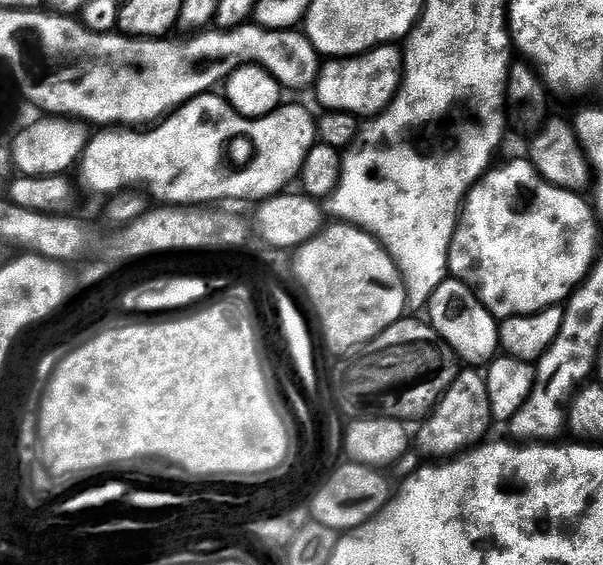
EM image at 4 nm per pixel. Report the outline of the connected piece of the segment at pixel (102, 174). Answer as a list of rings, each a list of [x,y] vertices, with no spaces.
[[[232,106],[229,118],[225,114],[212,111],[211,118],[197,118],[196,122],[171,122],[167,117],[158,121],[152,128],[144,132],[97,132],[88,139],[84,154],[79,159],[81,178],[90,186],[92,193],[97,196],[117,196],[129,192],[132,186],[142,186],[148,197],[157,199],[158,203],[170,206],[182,205],[186,201],[209,200],[212,204],[221,204],[233,194],[229,186],[237,186],[241,182],[241,174],[229,167],[225,159],[225,149],[231,146],[230,130],[233,129],[233,118],[241,122],[243,115]]]

